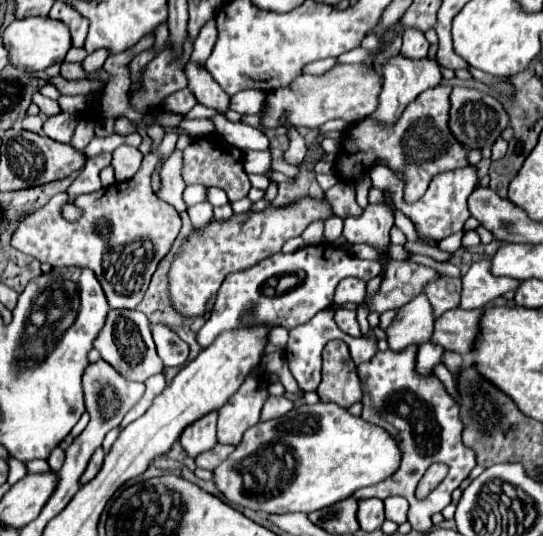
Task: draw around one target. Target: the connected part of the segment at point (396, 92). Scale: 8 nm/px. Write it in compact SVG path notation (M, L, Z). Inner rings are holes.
M397 54L397 56L387 58L381 64L381 70L383 70L383 76L385 76L385 86L383 86L381 96L379 96L379 106L371 116L377 118L379 122L385 122L385 124L393 124L413 98L417 98L427 88L439 86L439 82L441 82L439 64L433 58L411 60L411 58L405 58L403 54Z

